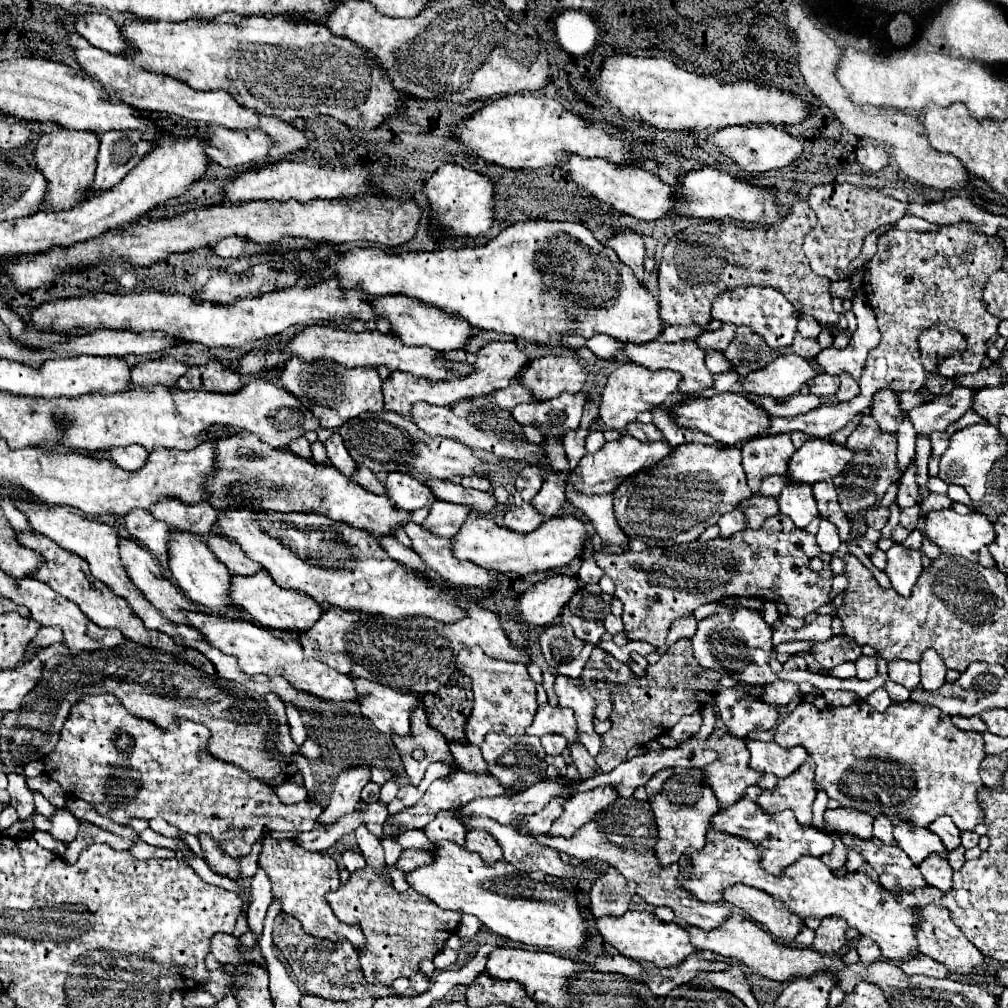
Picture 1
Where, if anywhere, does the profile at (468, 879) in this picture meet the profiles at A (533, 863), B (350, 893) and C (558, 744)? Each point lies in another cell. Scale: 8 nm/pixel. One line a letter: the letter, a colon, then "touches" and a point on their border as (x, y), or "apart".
A: touches (536, 870)
B: touches (435, 902)
C: apart

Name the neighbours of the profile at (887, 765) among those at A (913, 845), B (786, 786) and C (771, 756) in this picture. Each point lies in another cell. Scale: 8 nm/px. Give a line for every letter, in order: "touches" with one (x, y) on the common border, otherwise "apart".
A: touches (910, 824)
B: touches (814, 772)
C: touches (793, 746)

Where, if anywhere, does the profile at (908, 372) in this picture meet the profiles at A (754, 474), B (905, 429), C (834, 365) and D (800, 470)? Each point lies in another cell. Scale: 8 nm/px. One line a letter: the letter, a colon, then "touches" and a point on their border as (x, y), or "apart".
A: touches (778, 434)
B: apart
C: touches (877, 329)
D: touches (819, 437)

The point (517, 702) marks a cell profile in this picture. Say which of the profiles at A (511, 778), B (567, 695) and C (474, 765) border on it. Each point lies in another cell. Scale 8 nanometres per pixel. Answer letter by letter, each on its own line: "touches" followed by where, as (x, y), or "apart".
A: touches (502, 734)
B: apart
C: touches (473, 744)

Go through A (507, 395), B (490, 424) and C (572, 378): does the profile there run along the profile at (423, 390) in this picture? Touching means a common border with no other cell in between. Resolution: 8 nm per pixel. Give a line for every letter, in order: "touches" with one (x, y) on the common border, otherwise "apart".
A: touches (503, 388)
B: touches (447, 404)
C: touches (520, 370)

